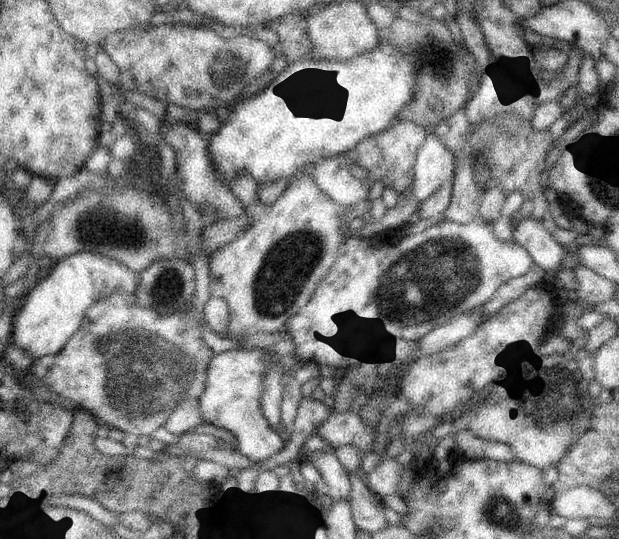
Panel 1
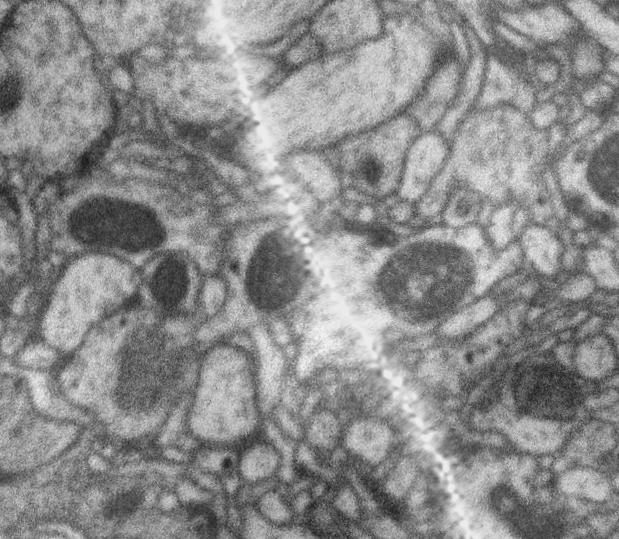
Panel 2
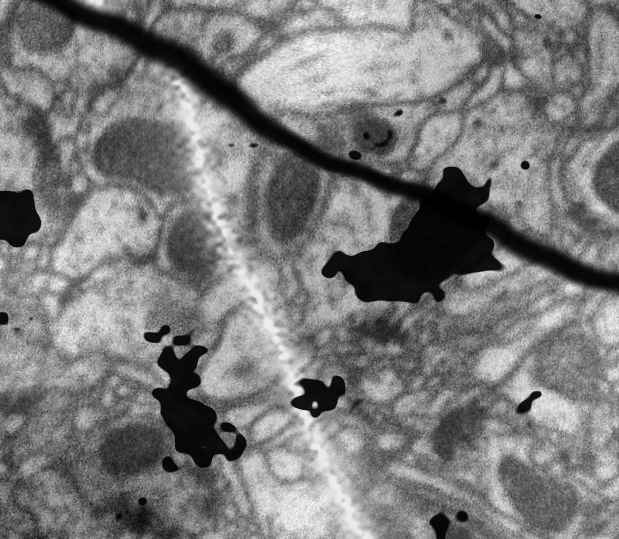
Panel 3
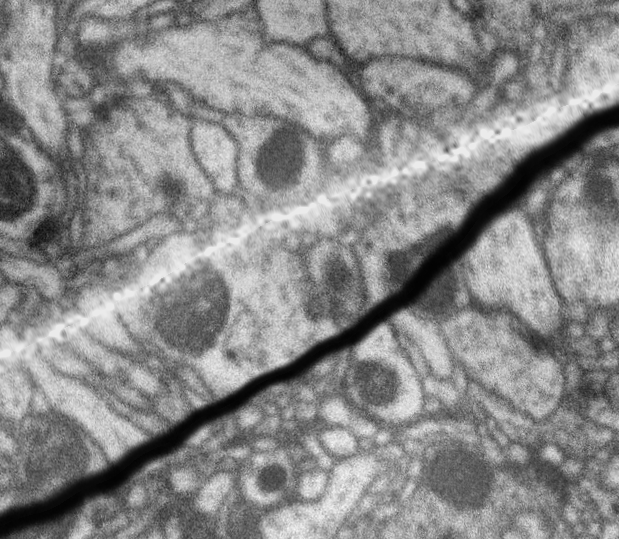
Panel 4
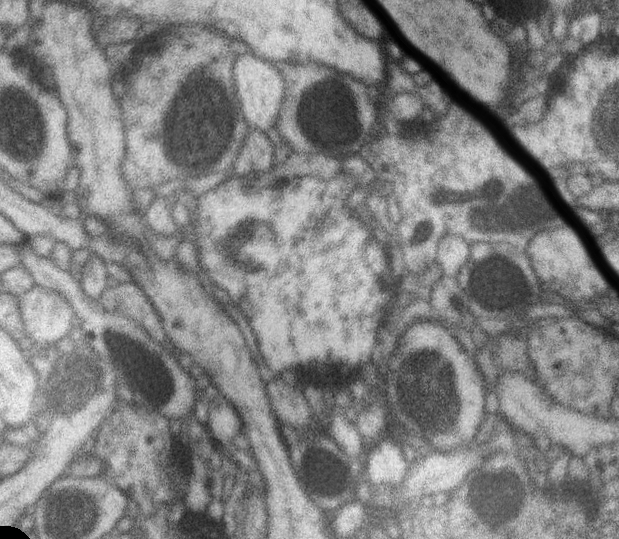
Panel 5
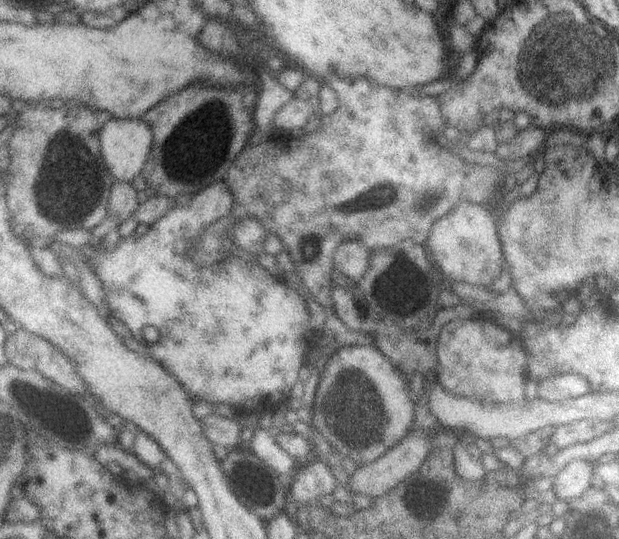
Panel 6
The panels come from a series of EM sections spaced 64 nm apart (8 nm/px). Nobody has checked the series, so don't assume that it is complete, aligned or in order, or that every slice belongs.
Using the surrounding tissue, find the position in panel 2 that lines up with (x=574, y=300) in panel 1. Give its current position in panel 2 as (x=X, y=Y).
(x=556, y=299)

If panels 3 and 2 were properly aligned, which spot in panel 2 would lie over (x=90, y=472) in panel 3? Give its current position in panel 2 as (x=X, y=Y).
(x=87, y=535)

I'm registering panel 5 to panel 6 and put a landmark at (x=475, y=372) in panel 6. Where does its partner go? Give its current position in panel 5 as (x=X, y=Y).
(x=561, y=373)

